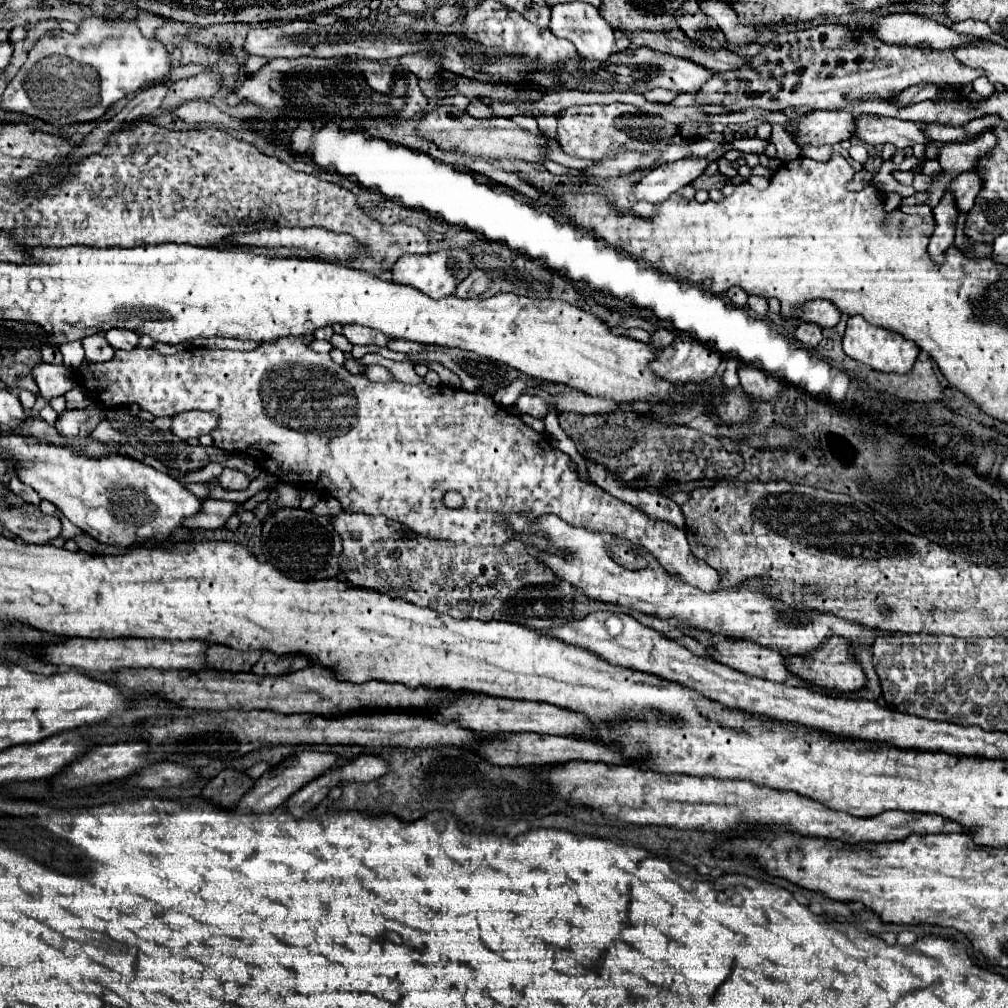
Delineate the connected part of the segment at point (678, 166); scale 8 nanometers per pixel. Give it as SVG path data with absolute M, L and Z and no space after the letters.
M715 151L709 157L663 163L657 169L649 171L647 175L639 177L631 187L631 195L635 197L635 201L659 203L667 199L671 193L675 193L679 187L697 179L703 173L703 169L709 165L709 161L717 161L719 157L723 157L723 151Z

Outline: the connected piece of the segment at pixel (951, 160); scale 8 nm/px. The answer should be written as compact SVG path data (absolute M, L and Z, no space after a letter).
M985 131L973 143L945 143L943 147L939 147L939 163L941 163L943 171L947 171L951 175L959 175L967 169L973 169L975 163L979 163L979 159L989 149L993 149L995 141L997 141L995 133Z

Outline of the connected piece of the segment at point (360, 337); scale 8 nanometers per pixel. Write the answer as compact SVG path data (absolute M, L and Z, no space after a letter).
M347 325L343 327L343 335L353 343L353 345L375 345L375 347L387 347L389 337L383 333L363 327L363 325Z

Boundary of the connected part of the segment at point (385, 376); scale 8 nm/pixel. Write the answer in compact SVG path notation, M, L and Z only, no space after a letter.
M369 365L367 367L367 379L371 381L391 381L391 373L385 369L385 367L379 367L379 365Z

